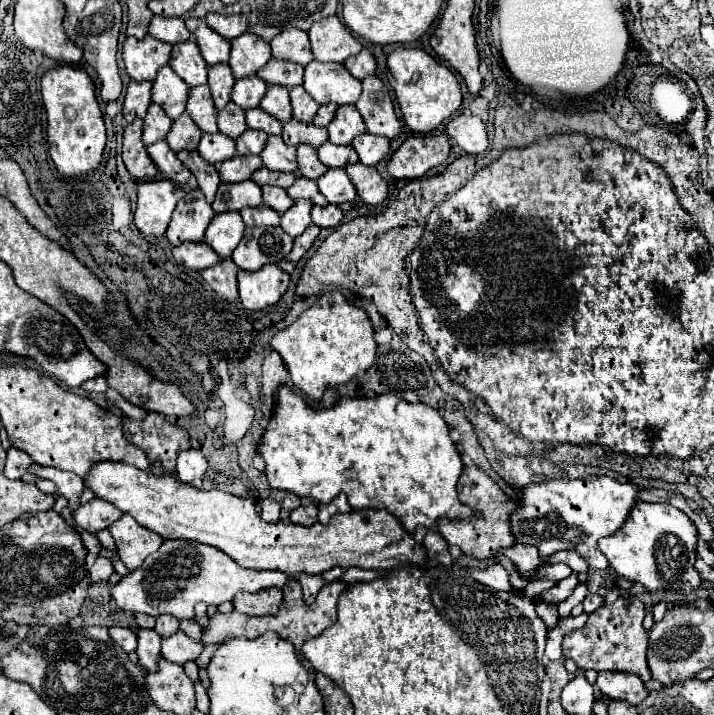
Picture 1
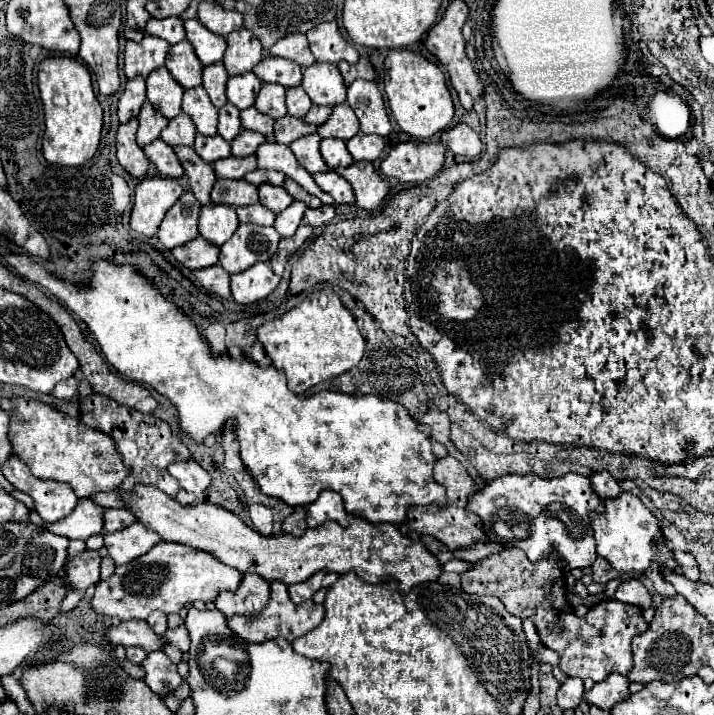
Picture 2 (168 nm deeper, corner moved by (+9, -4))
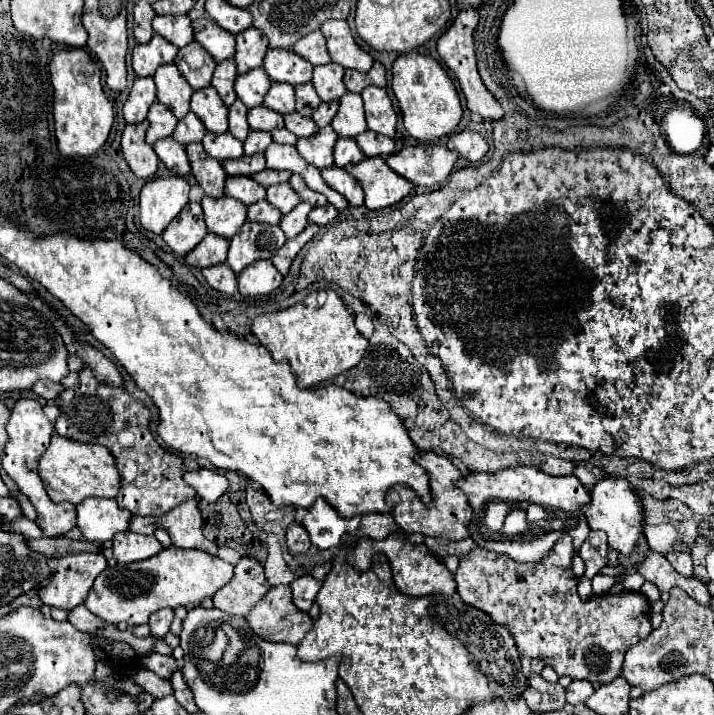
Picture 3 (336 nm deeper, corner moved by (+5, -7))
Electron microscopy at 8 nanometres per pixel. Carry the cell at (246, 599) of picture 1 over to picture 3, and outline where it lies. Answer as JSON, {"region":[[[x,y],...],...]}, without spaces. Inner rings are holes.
{"region":[[[242,557],[234,567],[234,577],[212,599],[214,607],[230,615],[246,615],[268,593],[270,583],[262,565],[252,557]]]}

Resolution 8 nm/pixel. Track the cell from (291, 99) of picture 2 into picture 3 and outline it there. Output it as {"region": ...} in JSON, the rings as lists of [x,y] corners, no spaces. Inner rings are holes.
{"region":[[[306,83],[306,85],[298,85],[296,87],[296,113],[304,115],[304,117],[310,117],[312,111],[320,105],[320,97],[316,95],[312,83]]]}

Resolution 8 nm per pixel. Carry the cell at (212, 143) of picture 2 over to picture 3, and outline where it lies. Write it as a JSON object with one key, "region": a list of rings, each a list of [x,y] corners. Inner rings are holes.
{"region":[[[206,133],[202,139],[202,145],[206,149],[206,153],[218,161],[224,159],[238,159],[244,155],[242,151],[242,143],[238,143],[230,133],[224,135],[216,135],[216,133]]]}

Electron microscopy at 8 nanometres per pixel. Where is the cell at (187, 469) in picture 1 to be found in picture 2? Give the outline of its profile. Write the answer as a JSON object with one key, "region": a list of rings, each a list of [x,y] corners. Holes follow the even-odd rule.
{"region":[[[194,460],[170,464],[168,472],[180,482],[180,486],[186,492],[194,492],[196,496],[200,496],[212,482],[212,476],[200,464],[196,464]]]}

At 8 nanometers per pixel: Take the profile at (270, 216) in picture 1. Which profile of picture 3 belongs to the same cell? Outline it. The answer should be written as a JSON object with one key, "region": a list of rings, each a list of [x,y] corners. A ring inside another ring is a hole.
{"region":[[[258,201],[248,207],[248,221],[278,225],[280,219],[282,219],[282,213],[278,209],[274,209],[268,201]]]}

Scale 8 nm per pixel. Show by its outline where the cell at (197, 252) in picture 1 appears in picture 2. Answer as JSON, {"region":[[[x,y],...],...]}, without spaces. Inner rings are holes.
{"region":[[[198,236],[196,240],[190,240],[188,244],[172,250],[174,258],[190,270],[200,270],[200,268],[216,264],[218,262],[218,252],[220,252],[220,248],[210,244],[210,242],[204,242],[202,236]]]}

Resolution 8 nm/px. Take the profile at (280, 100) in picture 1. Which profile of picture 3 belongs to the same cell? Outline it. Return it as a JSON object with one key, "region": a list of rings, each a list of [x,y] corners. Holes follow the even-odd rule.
{"region":[[[272,83],[264,97],[264,105],[280,115],[294,113],[294,87],[286,83]]]}

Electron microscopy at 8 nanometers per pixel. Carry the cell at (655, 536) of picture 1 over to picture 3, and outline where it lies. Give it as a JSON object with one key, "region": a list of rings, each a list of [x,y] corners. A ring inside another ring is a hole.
{"region":[[[604,477],[590,491],[590,497],[592,497],[590,505],[584,507],[584,515],[588,519],[590,529],[606,531],[608,545],[622,555],[630,555],[636,549],[638,539],[646,527],[644,505],[642,505],[642,499],[636,493],[636,489],[632,489],[624,477]]]}

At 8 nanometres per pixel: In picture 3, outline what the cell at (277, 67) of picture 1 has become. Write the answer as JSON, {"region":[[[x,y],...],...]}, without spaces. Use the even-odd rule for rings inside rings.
{"region":[[[268,49],[264,57],[264,71],[272,81],[278,81],[274,77],[284,77],[284,83],[290,85],[302,85],[312,79],[312,65],[306,63],[302,57],[292,53],[290,49]],[[290,77],[302,77],[302,79],[290,79]]]}

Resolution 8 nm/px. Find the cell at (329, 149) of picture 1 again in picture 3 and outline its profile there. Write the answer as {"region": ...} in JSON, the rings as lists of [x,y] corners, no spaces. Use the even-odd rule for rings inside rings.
{"region":[[[338,139],[334,145],[334,163],[338,167],[346,167],[350,163],[360,163],[364,153],[358,149],[354,139]]]}

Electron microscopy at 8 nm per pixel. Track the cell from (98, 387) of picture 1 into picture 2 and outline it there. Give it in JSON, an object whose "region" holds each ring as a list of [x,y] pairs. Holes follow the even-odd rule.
{"region":[[[66,378],[66,382],[60,382],[60,386],[56,386],[52,392],[50,392],[54,398],[60,398],[60,400],[68,400],[72,396],[78,394],[78,378]]]}

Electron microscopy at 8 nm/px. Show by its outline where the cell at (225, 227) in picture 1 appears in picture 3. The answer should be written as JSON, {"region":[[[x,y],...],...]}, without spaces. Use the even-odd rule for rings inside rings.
{"region":[[[204,197],[200,205],[204,209],[204,221],[208,231],[224,239],[232,239],[246,221],[246,205],[238,203],[236,199]]]}

